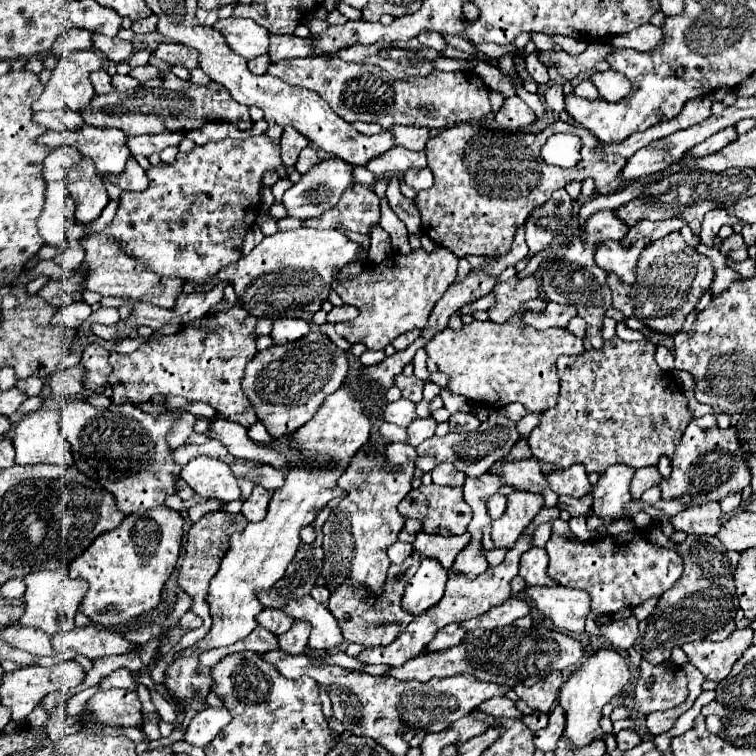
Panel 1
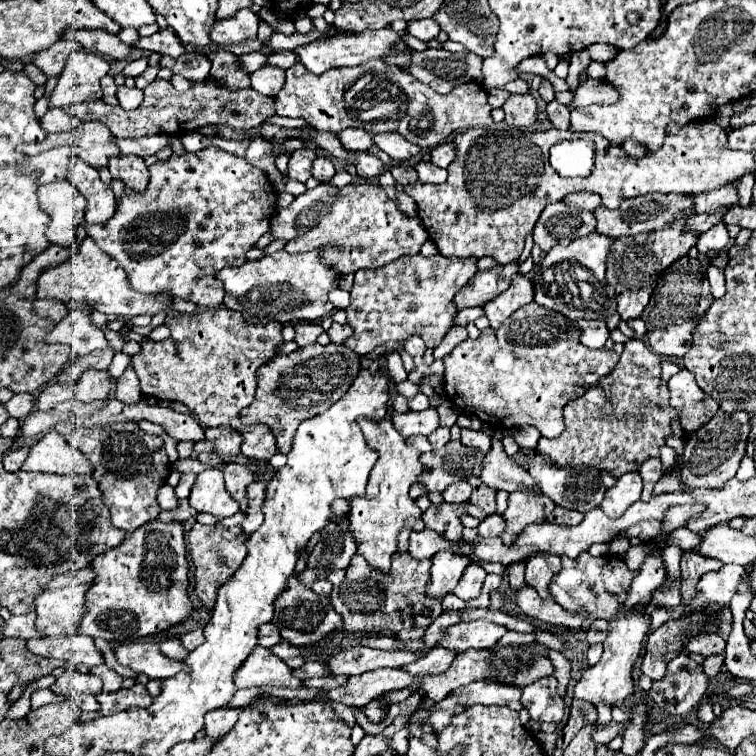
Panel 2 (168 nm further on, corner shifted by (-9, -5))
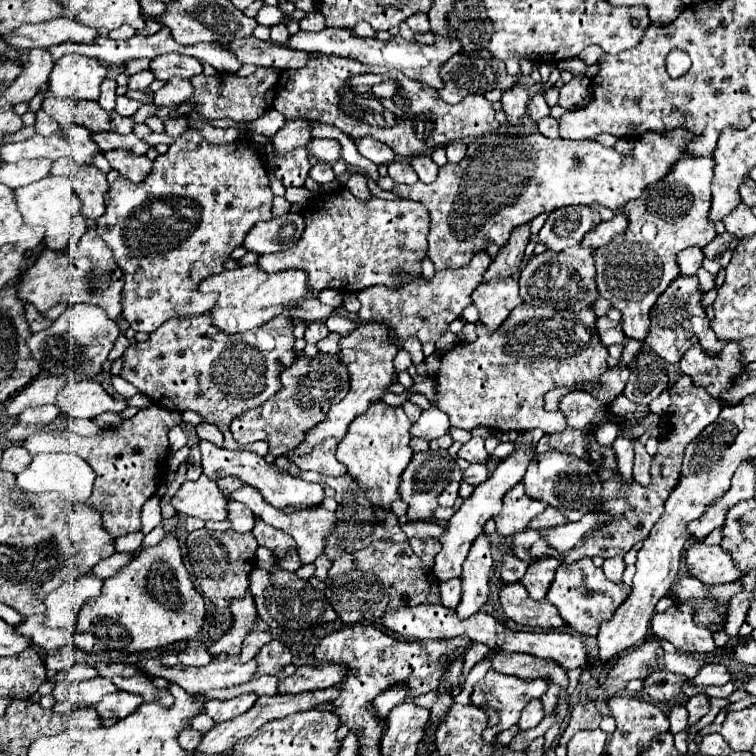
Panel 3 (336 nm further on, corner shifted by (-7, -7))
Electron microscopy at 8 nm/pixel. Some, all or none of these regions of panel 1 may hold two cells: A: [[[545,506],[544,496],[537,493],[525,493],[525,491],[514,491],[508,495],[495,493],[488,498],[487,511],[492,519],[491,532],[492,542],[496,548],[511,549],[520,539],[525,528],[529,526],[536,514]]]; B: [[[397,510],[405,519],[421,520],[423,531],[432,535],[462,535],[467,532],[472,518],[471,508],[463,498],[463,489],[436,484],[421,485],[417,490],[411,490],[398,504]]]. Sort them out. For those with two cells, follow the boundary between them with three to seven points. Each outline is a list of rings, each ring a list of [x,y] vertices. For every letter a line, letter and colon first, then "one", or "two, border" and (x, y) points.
A: two, border (506, 495), (504, 511), (493, 521)
B: one

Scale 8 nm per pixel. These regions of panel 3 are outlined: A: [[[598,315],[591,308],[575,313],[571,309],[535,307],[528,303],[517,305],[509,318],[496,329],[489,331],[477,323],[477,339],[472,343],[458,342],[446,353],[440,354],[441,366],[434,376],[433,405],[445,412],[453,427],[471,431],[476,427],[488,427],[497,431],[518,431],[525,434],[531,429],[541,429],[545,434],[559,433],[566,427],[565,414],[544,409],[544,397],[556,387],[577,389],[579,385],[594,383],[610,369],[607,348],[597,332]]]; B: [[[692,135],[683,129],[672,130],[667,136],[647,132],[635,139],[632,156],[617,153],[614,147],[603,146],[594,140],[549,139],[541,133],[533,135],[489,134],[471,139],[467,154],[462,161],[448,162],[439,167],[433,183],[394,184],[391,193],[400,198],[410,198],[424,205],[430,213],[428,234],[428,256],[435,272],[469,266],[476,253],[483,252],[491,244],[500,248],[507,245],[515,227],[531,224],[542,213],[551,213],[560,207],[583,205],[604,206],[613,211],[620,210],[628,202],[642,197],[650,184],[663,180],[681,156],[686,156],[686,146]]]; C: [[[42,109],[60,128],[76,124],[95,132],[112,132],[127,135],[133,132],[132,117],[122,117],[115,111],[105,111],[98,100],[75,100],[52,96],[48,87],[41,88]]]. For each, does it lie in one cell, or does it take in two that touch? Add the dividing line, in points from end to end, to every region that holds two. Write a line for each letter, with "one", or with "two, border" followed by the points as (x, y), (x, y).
A: one
B: one
C: one

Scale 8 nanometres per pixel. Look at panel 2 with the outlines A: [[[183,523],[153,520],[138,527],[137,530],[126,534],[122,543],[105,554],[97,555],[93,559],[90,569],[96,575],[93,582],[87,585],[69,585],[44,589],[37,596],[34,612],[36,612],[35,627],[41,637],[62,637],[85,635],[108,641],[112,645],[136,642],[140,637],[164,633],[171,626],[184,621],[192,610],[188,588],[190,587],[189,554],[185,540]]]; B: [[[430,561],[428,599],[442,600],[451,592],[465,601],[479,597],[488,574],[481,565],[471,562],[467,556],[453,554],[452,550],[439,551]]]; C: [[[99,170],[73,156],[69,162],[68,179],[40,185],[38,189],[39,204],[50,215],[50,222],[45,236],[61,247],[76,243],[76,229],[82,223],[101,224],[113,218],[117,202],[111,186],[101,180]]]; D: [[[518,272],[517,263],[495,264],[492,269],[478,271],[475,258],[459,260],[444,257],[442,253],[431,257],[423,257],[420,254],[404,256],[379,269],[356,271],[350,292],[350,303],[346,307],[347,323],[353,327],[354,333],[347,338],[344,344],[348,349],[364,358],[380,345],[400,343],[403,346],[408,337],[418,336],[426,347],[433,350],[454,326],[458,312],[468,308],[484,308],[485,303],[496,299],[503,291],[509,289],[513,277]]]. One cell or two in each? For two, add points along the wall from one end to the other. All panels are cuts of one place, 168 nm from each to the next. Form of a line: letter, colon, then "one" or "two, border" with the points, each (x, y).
A: two, border (88, 586), (85, 592), (84, 612), (80, 618), (78, 628), (79, 633)
B: two, border (470, 561), (456, 582), (452, 592)
C: two, border (68, 177), (68, 180), (85, 199), (87, 204), (83, 214), (84, 221)
D: two, border (478, 272), (453, 296), (452, 301), (457, 312)

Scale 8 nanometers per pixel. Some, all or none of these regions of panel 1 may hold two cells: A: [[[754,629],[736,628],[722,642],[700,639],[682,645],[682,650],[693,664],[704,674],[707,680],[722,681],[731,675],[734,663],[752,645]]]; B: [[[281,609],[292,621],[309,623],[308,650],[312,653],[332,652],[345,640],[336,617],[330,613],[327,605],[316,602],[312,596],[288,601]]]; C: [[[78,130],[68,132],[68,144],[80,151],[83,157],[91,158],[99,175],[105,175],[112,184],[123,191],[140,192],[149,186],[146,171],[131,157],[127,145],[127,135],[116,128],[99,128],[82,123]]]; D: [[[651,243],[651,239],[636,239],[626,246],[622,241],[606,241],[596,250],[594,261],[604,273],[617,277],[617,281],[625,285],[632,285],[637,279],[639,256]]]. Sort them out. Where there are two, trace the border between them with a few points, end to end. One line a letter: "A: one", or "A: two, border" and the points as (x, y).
A: one
B: one
C: two, border (130, 157), (127, 159), (121, 172), (108, 172), (105, 175)
D: one

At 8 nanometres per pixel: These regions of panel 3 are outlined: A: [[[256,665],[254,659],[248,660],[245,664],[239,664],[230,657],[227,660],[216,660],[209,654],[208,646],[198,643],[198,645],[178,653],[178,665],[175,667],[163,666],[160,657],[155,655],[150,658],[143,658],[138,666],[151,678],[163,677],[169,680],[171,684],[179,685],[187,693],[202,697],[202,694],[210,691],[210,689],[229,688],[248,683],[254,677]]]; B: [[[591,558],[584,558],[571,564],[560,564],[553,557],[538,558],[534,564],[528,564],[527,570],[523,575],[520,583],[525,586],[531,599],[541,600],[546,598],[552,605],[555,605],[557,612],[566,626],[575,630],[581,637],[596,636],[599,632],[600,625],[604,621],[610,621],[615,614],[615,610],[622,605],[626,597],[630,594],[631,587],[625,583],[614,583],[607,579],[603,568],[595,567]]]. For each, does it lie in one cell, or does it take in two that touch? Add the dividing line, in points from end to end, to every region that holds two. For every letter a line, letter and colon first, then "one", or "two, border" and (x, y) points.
A: two, border (214, 659), (202, 666), (178, 664)
B: two, border (559, 563), (546, 592), (546, 597)

